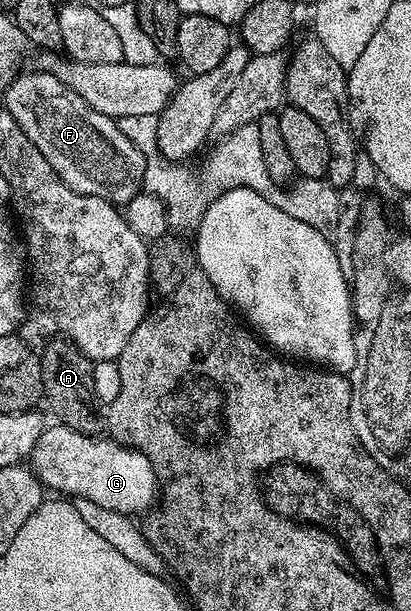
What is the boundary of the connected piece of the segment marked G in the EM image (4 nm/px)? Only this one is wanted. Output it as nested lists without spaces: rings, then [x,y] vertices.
[[[54,422],[51,425],[51,428],[50,425],[43,427],[34,451],[28,457],[29,467],[43,489],[50,491],[51,488],[54,491],[51,493],[63,497],[96,502],[96,506],[113,512],[146,514],[155,507],[159,495],[158,479],[144,454],[135,448],[125,448],[113,438],[101,440],[101,435],[77,432],[67,424]]]

